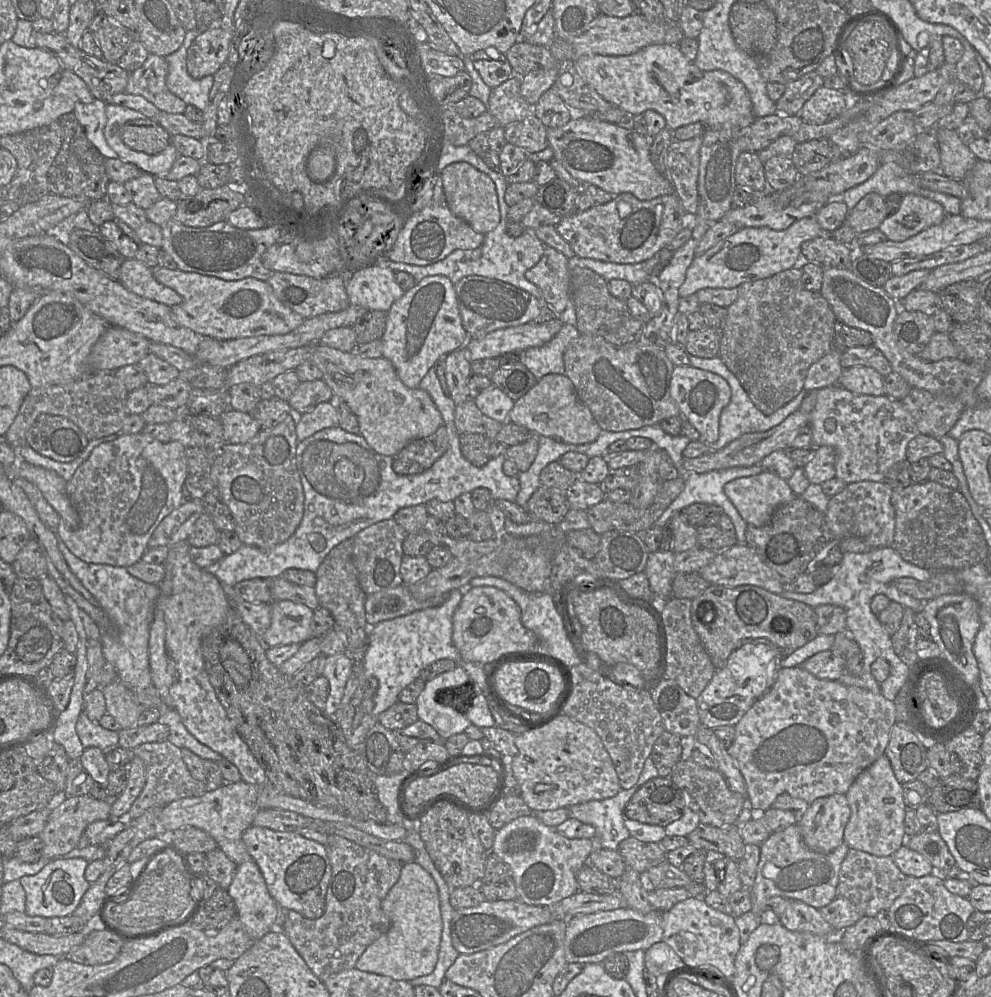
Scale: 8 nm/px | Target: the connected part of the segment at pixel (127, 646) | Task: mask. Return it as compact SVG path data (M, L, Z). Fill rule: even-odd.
M59 537L58 547L72 573L98 601L109 619L108 629L102 629L100 638L107 664L116 670L118 679L134 694L147 691L146 689L154 686L149 667L149 636L156 603L161 595L159 585L133 577L124 567L84 562L72 554ZM131 592L137 592L141 597L137 614L130 614L126 609L126 599Z

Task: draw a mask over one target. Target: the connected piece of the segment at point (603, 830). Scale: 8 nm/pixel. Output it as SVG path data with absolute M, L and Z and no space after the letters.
M649 756L637 783L630 789L621 789L615 796L603 800L590 800L568 808L568 818L575 818L596 829L600 846L617 850L619 843L630 833L624 825L624 809L633 794L648 780L658 776L658 771Z

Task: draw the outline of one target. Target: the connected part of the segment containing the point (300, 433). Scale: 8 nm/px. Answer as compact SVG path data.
M337 400L319 403L300 416L296 425L297 439L304 440L322 429L338 426L338 423Z

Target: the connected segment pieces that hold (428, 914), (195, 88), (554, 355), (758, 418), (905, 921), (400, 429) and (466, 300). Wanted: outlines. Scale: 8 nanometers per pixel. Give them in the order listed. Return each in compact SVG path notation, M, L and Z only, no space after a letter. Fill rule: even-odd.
M415 861L403 864L399 880L382 900L381 907L390 920L390 929L367 947L356 968L404 981L431 974L438 959L443 927L434 879Z
M187 32L180 48L165 57L168 66L166 85L171 93L182 99L187 105L195 106L204 112L208 107L214 76L207 75L194 79L187 71L187 52L196 32Z
M570 299L558 319L563 323L559 332L546 344L521 353L521 363L539 380L547 374L565 374L563 355L580 333L576 328L575 305Z
M689 355L689 362L690 366L694 368L698 368L701 370L709 371L714 374L717 374L721 376L723 379L727 381L731 388L731 398L728 405L722 410L720 414L720 420L719 420L719 437L716 442L707 445L709 448L709 451L718 451L723 449L725 446L727 446L729 443L734 441L735 439L741 437L744 434L748 433L756 433L756 432L766 432L773 427L779 425L782 423L790 414L794 413L796 410L799 409L800 404L804 397L806 396L807 392L802 389L802 391L788 404L783 406L782 408L778 409L774 413L770 415L764 415L751 401L748 394L744 390L744 388L741 386L739 380L734 376L733 373L729 371L729 369L726 367L726 365L723 363L721 358L719 356L706 359L706 358L700 358L695 357L692 355Z
M937 872L923 877L906 876L903 891L888 909L890 930L921 942L968 940L966 924L975 910L968 898L955 895L944 887L944 878Z
M314 343L311 360L322 371L322 379L335 397L344 401L356 415L360 435L379 454L395 458L408 443L433 434L443 425L442 416L430 395L419 387L405 386L393 364L384 357L364 358L356 351L342 352Z
M471 275L455 284L458 308L462 325L469 339L482 339L487 334L502 328L533 322L538 316L541 303L533 295L497 279Z

